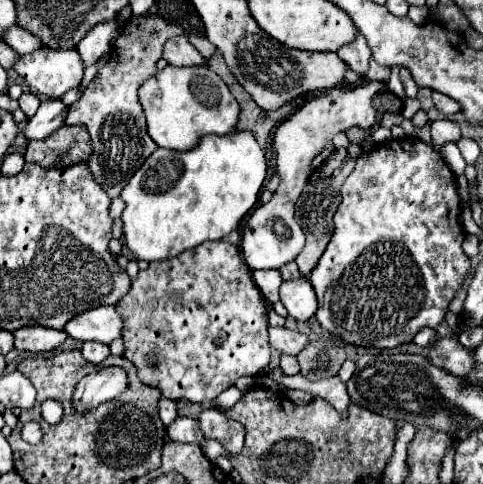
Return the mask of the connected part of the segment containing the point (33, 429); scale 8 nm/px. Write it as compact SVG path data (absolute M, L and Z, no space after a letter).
M31 421L25 424L21 430L21 436L30 444L35 445L39 443L42 438L42 431L39 423Z

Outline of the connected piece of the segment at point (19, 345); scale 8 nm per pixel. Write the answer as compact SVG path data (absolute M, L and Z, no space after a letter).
M24 327L14 331L14 347L22 351L32 351L32 353L42 353L42 351L52 351L58 349L66 341L66 333L58 329L48 329L48 327Z

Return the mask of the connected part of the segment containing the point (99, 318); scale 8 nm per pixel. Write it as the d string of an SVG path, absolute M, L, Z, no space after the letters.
M96 307L68 321L64 331L78 341L98 341L108 345L122 337L124 323L114 307Z

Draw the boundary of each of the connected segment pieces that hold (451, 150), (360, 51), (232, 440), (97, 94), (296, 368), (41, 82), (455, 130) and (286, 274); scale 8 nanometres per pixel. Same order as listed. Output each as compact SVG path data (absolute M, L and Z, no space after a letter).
M456 143L444 145L444 149L440 149L440 153L442 153L444 161L448 163L448 167L452 169L452 173L454 173L456 177L462 177L462 175L464 175L464 169L466 169L466 161L464 161L464 157L460 155Z
M360 33L356 35L356 39L354 39L352 43L340 47L336 53L340 55L340 59L346 61L346 65L348 65L352 71L356 71L356 73L360 73L360 75L364 75L364 73L368 71L368 61L370 61L372 53L370 53L370 49L368 49L368 45L366 45L366 39L364 39Z
M208 407L200 413L200 427L206 435L206 439L220 441L230 455L236 457L240 449L244 449L244 427L238 425L238 421L232 421L224 409L218 407Z
M154 11L140 17L132 15L114 43L110 61L90 81L84 97L68 109L66 123L84 123L90 131L94 153L90 155L92 161L88 161L88 167L94 179L102 185L104 191L108 191L110 197L116 197L122 191L122 187L132 179L132 175L140 169L146 157L158 147L146 133L146 117L138 99L138 89L144 81L156 75L156 63L162 59L164 43L178 35L186 35L192 41L192 45L204 55L204 59L208 59L214 53L214 45L206 37L188 33L180 25L166 23Z
M282 355L280 367L282 367L282 371L284 371L286 375L298 375L298 373L300 373L300 365L298 365L296 357L292 357L292 355Z
M40 49L32 55L22 55L14 71L26 85L50 99L62 97L82 81L82 59L76 49Z
M440 119L440 121L432 123L432 141L434 141L436 149L440 149L448 141L458 141L460 137L462 137L460 127L454 121Z
M292 261L292 263L286 263L284 267L280 267L280 273L284 277L284 281L298 281L298 279L306 279L306 275L300 273L298 265Z

